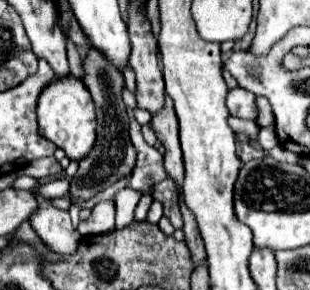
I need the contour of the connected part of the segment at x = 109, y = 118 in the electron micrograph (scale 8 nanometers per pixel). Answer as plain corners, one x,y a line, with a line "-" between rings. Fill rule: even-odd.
90,49
88,59
84,61
84,83
96,103
96,117
98,117
98,139
94,149
90,151
88,157
82,159
80,169
74,179
70,179
70,193
74,201
82,201
86,197
94,197
98,191
106,189
108,185
116,183
120,177
128,177
136,165
136,151
130,143
128,137
128,115
126,115
126,105
122,101
122,87
124,87
124,77
122,71
110,65
98,51

